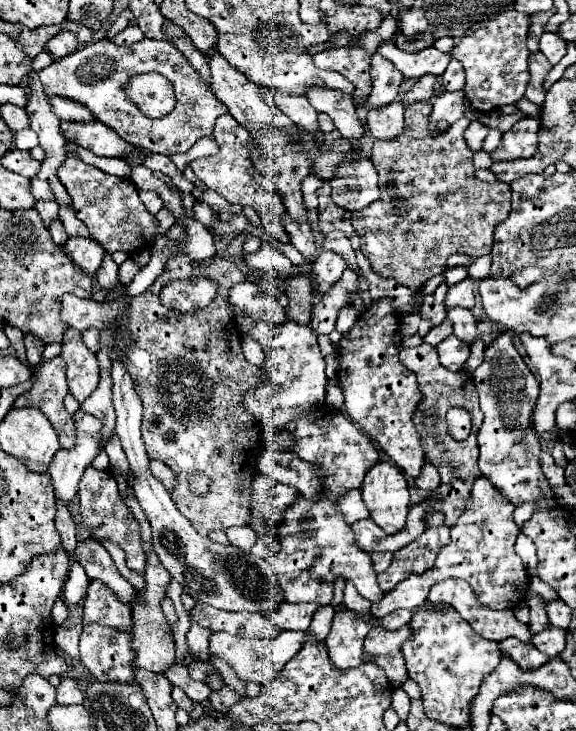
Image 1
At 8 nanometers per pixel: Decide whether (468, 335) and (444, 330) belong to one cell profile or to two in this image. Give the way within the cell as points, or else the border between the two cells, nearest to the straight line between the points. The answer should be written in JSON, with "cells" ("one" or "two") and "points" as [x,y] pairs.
{"cells":"two","points":[[446,318],[448,318],[448,320],[452,323],[452,328],[454,329],[453,334]]}

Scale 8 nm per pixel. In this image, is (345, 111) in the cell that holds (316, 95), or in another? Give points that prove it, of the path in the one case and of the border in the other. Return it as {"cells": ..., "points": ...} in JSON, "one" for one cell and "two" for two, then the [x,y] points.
{"cells":"one","points":[[340,114]]}

